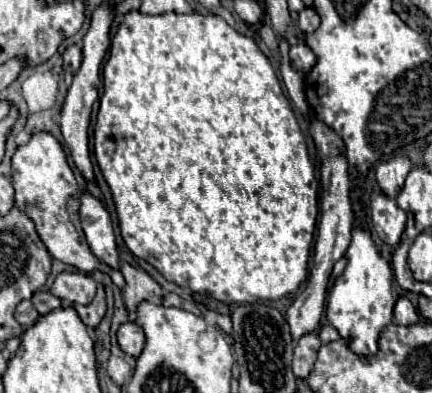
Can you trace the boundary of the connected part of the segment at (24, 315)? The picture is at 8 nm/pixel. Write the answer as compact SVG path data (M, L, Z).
M22 300L18 306L16 306L16 320L22 324L22 326L32 326L32 322L36 322L36 318L40 316L36 312L36 308L32 306L30 300Z

